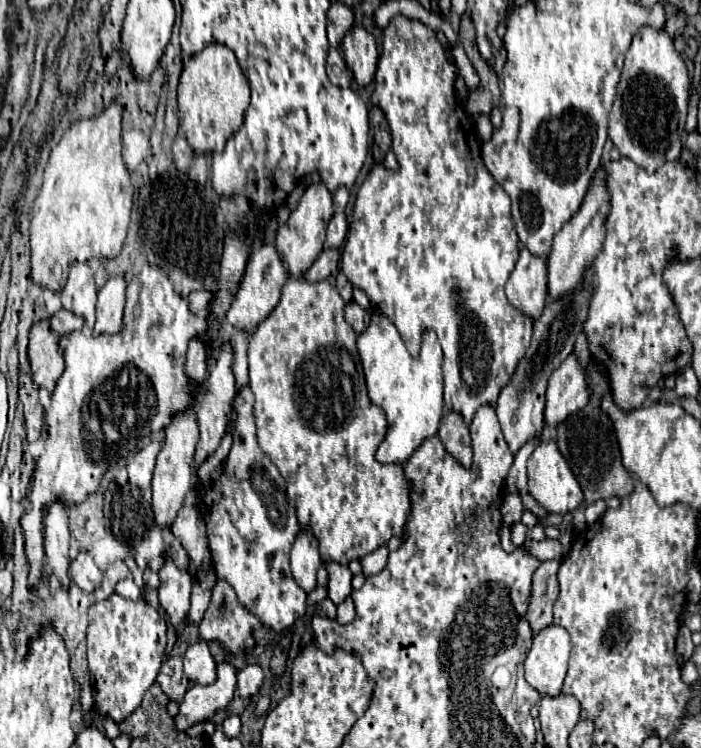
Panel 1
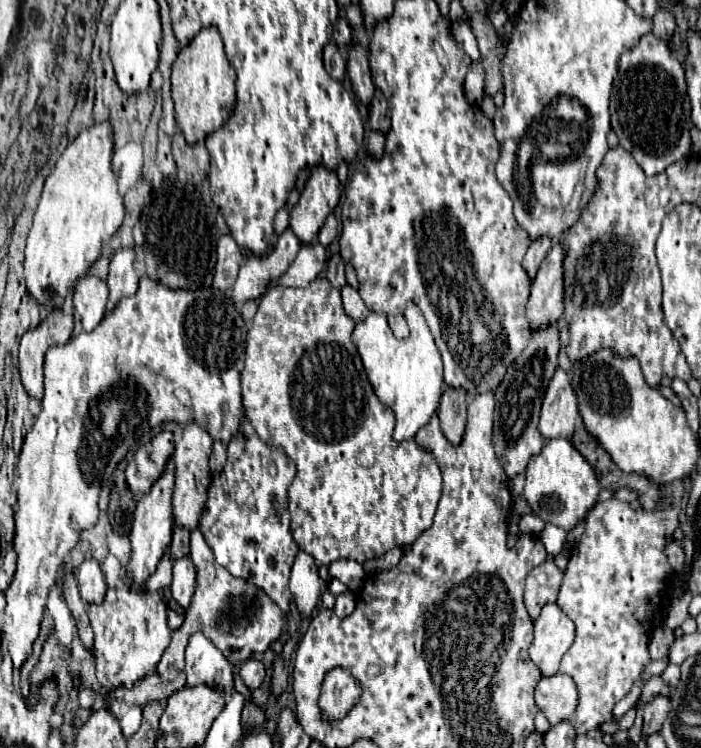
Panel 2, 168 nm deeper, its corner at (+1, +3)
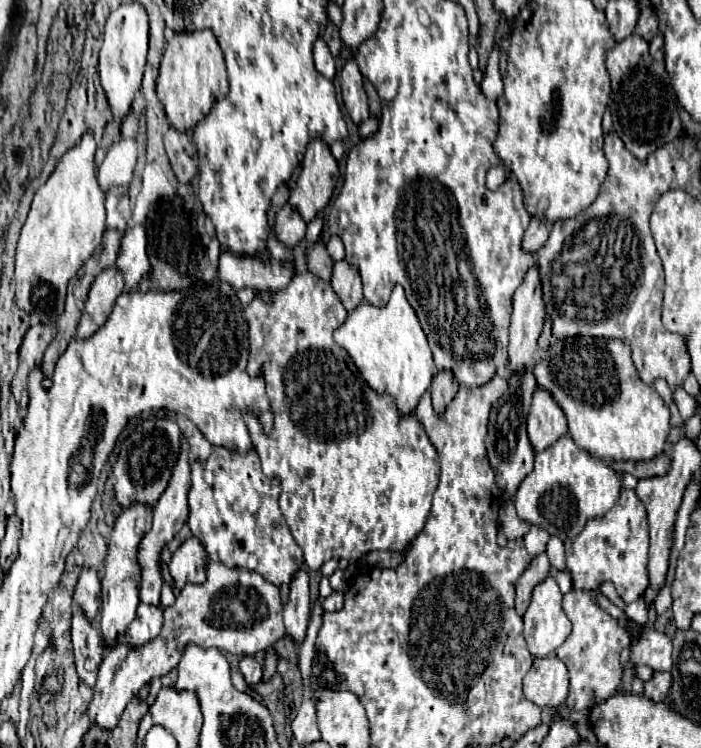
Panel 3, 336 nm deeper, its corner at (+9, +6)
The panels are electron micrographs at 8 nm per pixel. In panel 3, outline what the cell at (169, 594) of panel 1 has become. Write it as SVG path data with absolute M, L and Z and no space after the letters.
M185 540L173 554L169 562L171 578L175 580L175 586L181 590L185 584L203 584L205 582L205 560L207 552L205 548L195 540Z

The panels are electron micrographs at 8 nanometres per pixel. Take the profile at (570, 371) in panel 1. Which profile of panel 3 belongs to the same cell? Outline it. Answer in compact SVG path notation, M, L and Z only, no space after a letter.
M537 388L533 394L533 404L527 416L529 442L535 452L551 446L559 436L567 434L567 418L563 408L553 400L551 392Z

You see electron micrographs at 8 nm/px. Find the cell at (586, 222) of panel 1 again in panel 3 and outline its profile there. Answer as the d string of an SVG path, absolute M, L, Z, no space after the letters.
M537 264L529 268L527 276L523 278L521 286L517 288L513 296L513 314L511 314L511 332L509 332L509 368L513 372L523 372L529 364L533 364L537 354L537 338L543 332L545 322L545 302L543 302L543 290L541 290L541 276Z

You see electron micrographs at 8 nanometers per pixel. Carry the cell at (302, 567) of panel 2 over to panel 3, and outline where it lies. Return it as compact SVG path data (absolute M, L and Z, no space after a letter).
M301 566L295 576L291 578L291 590L289 590L289 602L283 610L285 628L287 634L295 642L303 642L307 632L307 622L311 614L311 602L309 602L309 576L305 566Z

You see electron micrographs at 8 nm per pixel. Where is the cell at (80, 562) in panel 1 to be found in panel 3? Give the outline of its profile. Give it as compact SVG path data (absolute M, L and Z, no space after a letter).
M93 568L81 570L73 598L75 598L77 606L81 608L81 612L89 620L93 620L97 616L97 610L101 606L101 582L99 582L99 576Z

